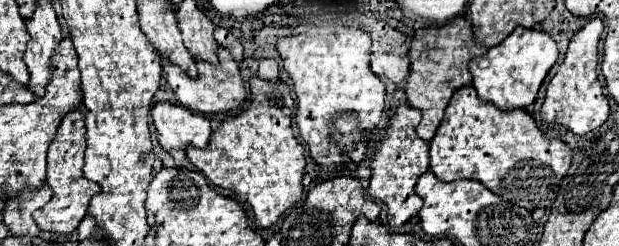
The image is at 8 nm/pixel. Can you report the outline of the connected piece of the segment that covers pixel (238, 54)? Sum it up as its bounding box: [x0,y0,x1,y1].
[214,27,242,63]

